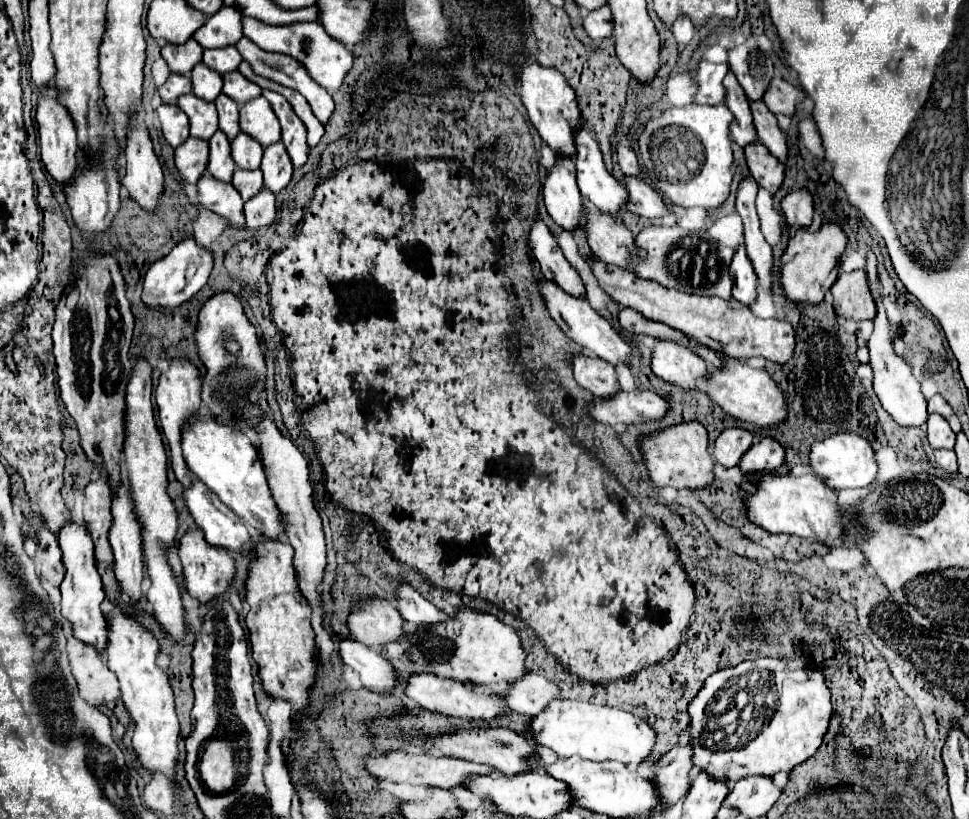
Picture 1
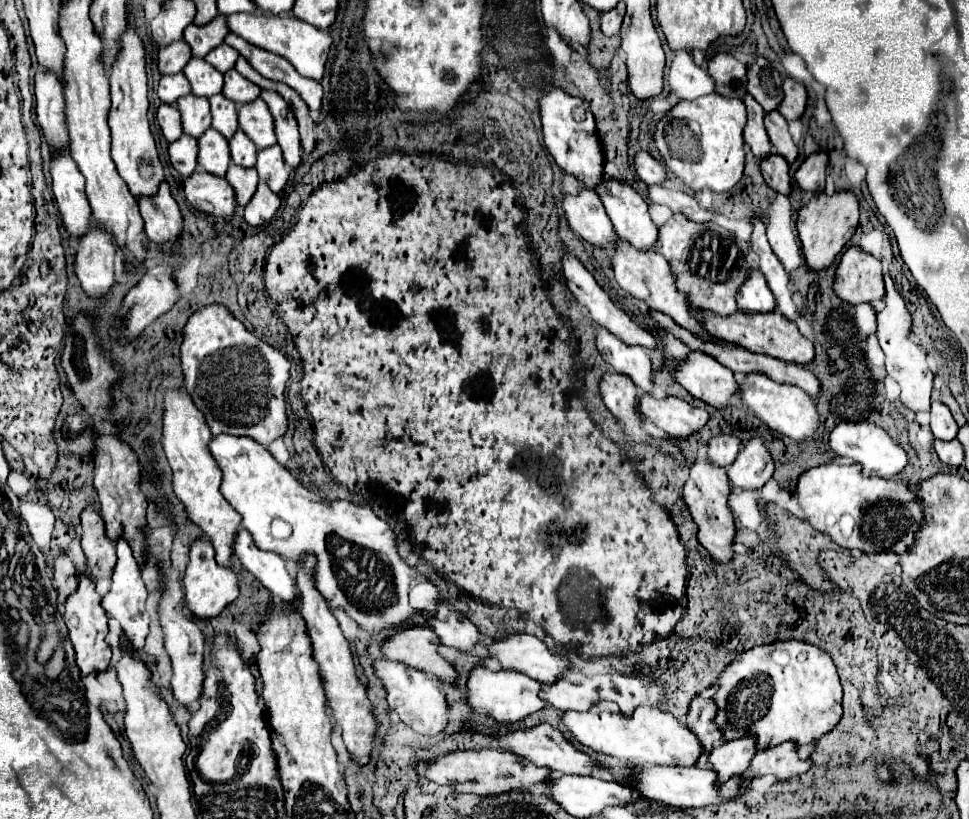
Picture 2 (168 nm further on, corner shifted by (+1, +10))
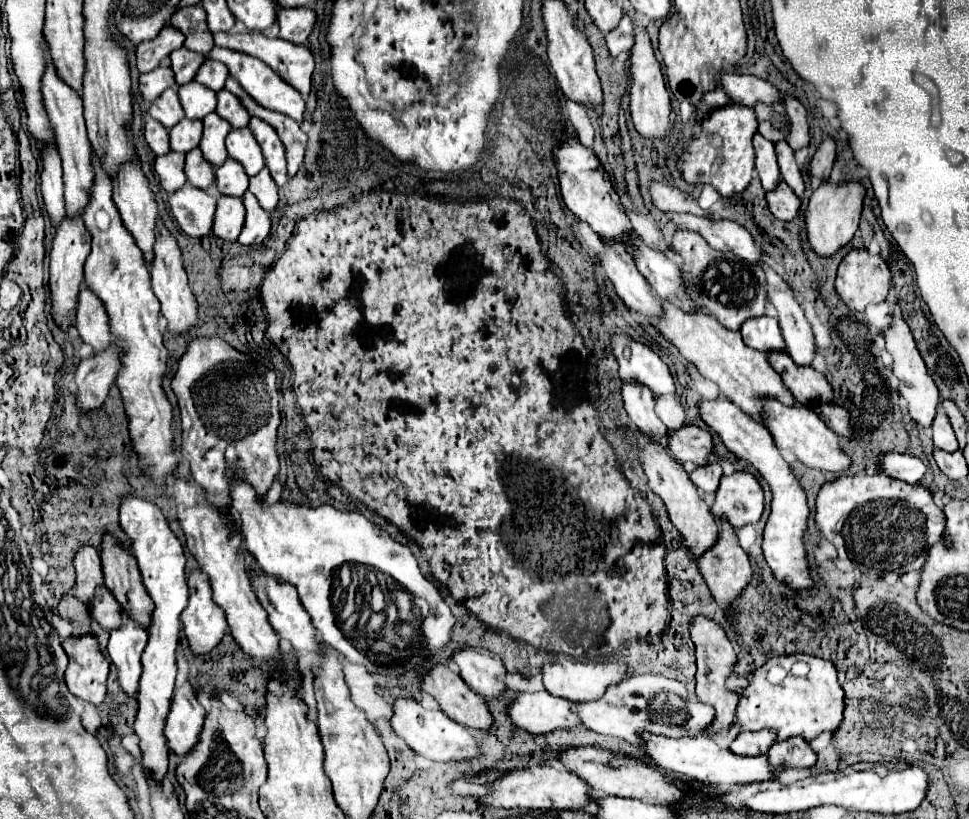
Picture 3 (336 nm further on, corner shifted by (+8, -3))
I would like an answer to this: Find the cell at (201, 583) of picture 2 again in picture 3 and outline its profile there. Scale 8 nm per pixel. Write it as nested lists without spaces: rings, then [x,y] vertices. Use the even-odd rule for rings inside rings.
[[[195,569],[189,579],[189,605],[181,613],[181,621],[185,627],[185,635],[189,647],[195,655],[209,653],[225,635],[227,619],[221,613],[221,607],[213,603],[213,591],[209,577]]]

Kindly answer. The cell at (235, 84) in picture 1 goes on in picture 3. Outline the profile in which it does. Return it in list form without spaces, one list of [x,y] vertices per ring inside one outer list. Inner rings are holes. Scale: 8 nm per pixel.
[[[219,91],[217,93],[217,115],[221,115],[225,121],[231,123],[231,127],[247,127],[249,125],[249,113],[241,103],[237,103],[237,97],[229,91]]]

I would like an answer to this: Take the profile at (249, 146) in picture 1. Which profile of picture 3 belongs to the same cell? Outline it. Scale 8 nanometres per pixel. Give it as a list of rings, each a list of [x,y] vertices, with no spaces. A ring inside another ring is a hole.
[[[229,157],[221,167],[215,169],[215,177],[217,177],[217,189],[225,195],[241,197],[247,191],[249,177],[233,157]]]

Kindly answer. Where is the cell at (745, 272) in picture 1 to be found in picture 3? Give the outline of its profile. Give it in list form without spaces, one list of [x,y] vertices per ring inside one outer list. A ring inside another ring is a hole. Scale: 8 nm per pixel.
[[[761,315],[757,319],[747,319],[741,325],[741,337],[745,345],[759,351],[785,351],[777,319]]]

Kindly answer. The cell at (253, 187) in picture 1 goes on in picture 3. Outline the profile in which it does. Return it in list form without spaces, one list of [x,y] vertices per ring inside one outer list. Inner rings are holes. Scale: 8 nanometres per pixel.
[[[221,195],[217,199],[213,233],[225,241],[237,241],[243,221],[245,221],[245,207],[241,199],[233,199],[231,195]]]

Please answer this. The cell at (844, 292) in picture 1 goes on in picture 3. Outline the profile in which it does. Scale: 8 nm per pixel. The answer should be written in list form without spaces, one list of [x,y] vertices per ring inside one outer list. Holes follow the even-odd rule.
[[[857,249],[849,251],[843,257],[835,277],[835,291],[851,311],[863,311],[871,303],[885,301],[889,293],[889,285],[891,285],[891,273],[887,263],[879,255],[869,255],[867,251],[857,251]]]

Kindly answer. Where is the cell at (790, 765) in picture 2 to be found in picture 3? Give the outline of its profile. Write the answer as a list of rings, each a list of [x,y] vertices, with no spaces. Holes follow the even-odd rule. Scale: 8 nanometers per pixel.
[[[789,737],[785,741],[773,743],[767,755],[773,767],[777,767],[777,763],[789,763],[789,767],[795,767],[795,769],[809,769],[817,761],[815,753],[801,737]]]

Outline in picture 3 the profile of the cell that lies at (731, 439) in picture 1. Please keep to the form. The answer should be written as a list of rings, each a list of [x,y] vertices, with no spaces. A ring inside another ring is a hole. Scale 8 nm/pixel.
[[[711,461],[705,467],[697,467],[691,475],[691,481],[695,483],[695,487],[705,493],[705,495],[713,495],[719,487],[719,479],[721,479],[721,465],[719,461]]]

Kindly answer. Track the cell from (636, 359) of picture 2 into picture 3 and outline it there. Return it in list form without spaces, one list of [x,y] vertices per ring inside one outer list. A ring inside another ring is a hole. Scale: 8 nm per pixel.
[[[621,381],[621,397],[625,403],[625,411],[629,413],[633,425],[653,441],[665,445],[665,437],[669,429],[659,421],[653,407],[653,393],[649,393],[647,387],[641,387],[641,383],[629,383]]]

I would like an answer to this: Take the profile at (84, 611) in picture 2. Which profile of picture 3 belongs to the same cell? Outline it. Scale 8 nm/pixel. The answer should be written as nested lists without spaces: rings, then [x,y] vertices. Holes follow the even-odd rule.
[[[93,633],[69,637],[63,641],[63,649],[69,657],[65,673],[69,691],[93,705],[101,705],[107,695],[109,661],[103,655],[97,637]]]

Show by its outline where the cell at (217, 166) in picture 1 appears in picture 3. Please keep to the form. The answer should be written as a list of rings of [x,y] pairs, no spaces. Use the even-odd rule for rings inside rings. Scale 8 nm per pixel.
[[[193,149],[187,153],[185,175],[193,187],[211,189],[215,185],[215,167],[211,163],[205,163],[201,149]]]

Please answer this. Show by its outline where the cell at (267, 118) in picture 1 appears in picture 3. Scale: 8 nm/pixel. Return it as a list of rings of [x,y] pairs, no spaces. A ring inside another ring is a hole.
[[[249,127],[229,131],[227,151],[245,167],[249,177],[257,175],[265,167],[265,157],[261,155],[261,147],[257,147],[257,139],[253,139],[253,133],[249,133]]]

